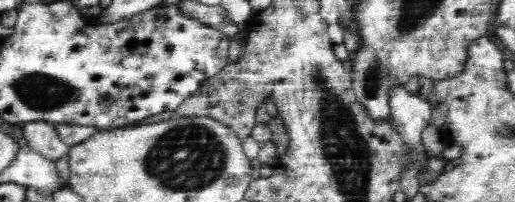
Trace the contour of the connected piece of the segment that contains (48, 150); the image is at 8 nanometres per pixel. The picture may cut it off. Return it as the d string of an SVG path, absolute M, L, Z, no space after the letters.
M32 121L22 125L27 138L27 146L52 162L69 153L69 145L66 145L56 131L55 124L47 121Z

